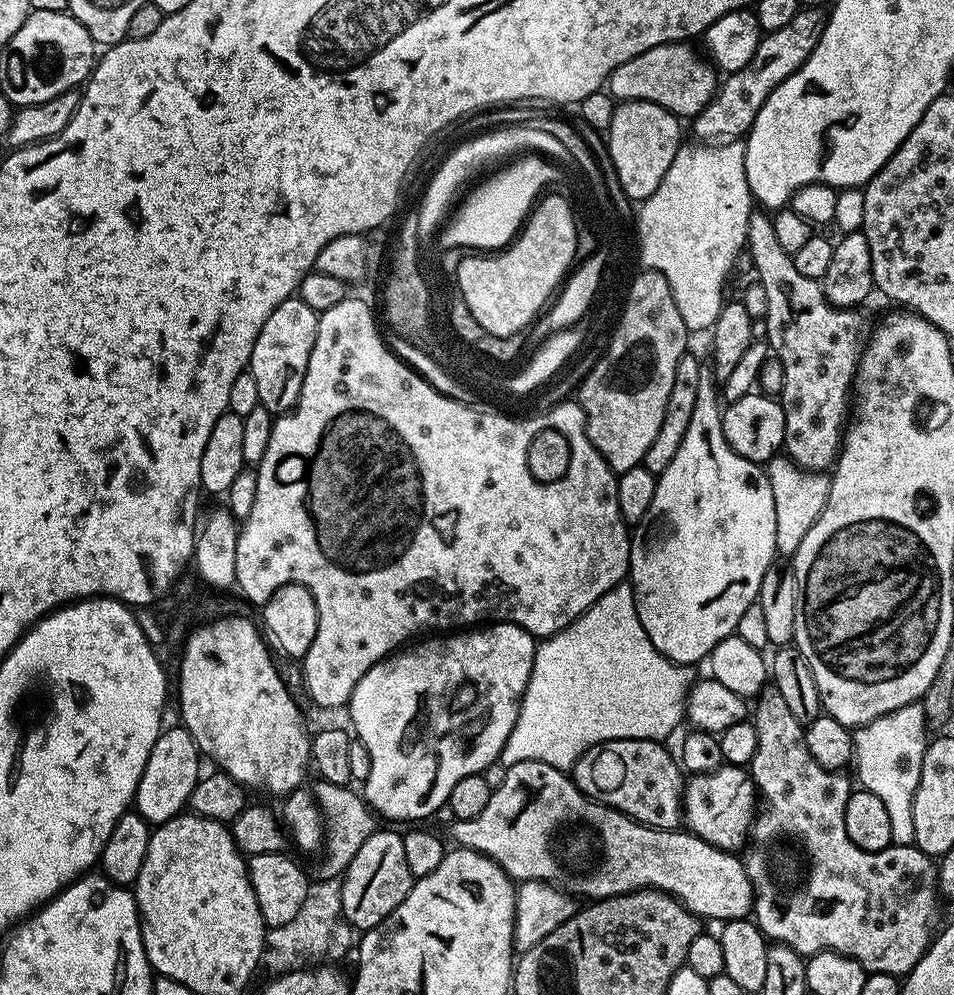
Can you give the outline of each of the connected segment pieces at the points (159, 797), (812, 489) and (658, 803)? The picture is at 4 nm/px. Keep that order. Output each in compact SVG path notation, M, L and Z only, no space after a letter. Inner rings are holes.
M165 727L158 742L154 742L154 750L150 750L150 758L146 758L146 770L142 770L142 778L138 782L134 811L150 826L162 825L181 815L202 775L200 760L202 761L200 747L185 728Z
M777 454L768 461L766 471L774 490L774 538L776 551L781 557L791 558L802 546L802 538L810 531L810 526L818 522L820 511L830 498L831 479L821 472L806 472L796 467L787 455Z
M611 740L596 744L583 752L578 762L570 769L572 780L592 800L610 806L632 820L651 828L661 828L667 832L679 829L684 814L685 773L677 757L664 749L665 745L658 740Z

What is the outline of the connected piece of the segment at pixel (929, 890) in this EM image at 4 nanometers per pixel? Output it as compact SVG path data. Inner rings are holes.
M765 686L759 696L755 697L754 723L758 734L758 750L754 754L750 765L750 775L752 781L756 783L756 791L763 807L757 811L756 819L752 821L750 843L747 845L742 859L746 874L752 883L752 894L754 897L752 912L754 913L755 922L760 928L760 933L769 941L790 946L800 956L805 958L827 950L854 958L864 967L865 972L869 974L877 972L878 974L890 974L897 978L907 976L912 971L912 967L924 957L924 951L934 939L932 923L936 920L938 868L934 863L933 857L926 855L925 852L921 852L915 846L889 846L883 848L881 852L867 852L858 846L854 846L854 842L850 842L850 834L846 834L846 802L848 798L844 794L853 791L853 781L851 779L848 781L844 777L845 773L843 771L831 772L822 766L818 766L818 762L814 762L814 758L810 758L810 750L806 750L806 742L804 741L805 725L800 724L798 718L794 718L794 714L790 714L786 701L782 699L782 694L775 686Z

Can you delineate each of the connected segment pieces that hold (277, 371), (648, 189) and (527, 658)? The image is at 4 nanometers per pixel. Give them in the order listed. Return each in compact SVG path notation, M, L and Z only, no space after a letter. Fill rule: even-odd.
M293 298L279 304L274 314L262 322L262 330L258 330L258 342L254 342L246 369L254 374L261 408L273 414L283 414L296 407L298 394L302 394L302 382L306 378L306 366L310 366L310 350L314 350L319 321L318 313L310 310L306 302Z
M626 100L617 103L614 110L614 122L610 122L606 133L608 156L615 183L622 186L630 201L643 201L658 190L658 182L666 178L674 154L678 154L681 117L668 112L654 102ZM612 159L612 160L611 160Z
M492 622L487 626L477 627L475 630L460 630L455 634L440 634L435 638L424 638L411 646L401 647L385 660L380 660L362 678L358 678L358 686L354 686L354 694L350 694L346 705L346 713L352 719L355 739L370 750L370 774L362 784L364 803L369 809L373 808L380 816L388 820L412 820L408 822L424 822L427 816L435 814L439 808L443 809L450 798L450 790L462 782L467 776L478 776L494 763L497 763L506 746L506 738L510 738L510 730L518 722L520 700L524 696L526 686L530 682L530 670L534 666L537 637L531 636L522 626L507 622Z

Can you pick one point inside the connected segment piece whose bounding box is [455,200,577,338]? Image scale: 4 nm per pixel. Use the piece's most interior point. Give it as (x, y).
(505, 294)

